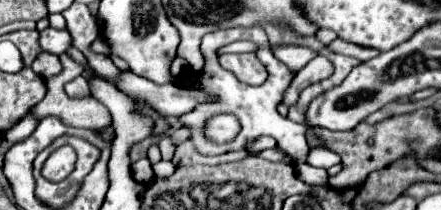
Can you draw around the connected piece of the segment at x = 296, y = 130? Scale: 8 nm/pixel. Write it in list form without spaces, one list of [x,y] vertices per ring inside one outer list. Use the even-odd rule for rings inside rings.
[[[253,26],[253,28],[233,28],[233,30],[217,30],[217,32],[211,32],[211,34],[205,34],[203,40],[201,40],[201,54],[203,54],[203,60],[205,60],[205,68],[201,72],[193,72],[193,70],[187,70],[187,74],[181,80],[181,88],[209,88],[209,92],[217,92],[217,96],[221,96],[221,100],[217,100],[217,104],[199,104],[195,106],[191,112],[187,114],[181,114],[177,116],[177,120],[191,130],[191,140],[195,144],[195,148],[203,154],[203,156],[215,156],[215,154],[225,154],[225,152],[231,152],[231,150],[243,150],[249,142],[261,138],[261,136],[273,136],[279,144],[279,148],[289,148],[289,156],[293,158],[295,164],[301,164],[305,162],[305,156],[307,156],[307,138],[305,138],[305,132],[307,128],[303,124],[295,124],[291,122],[289,118],[283,118],[279,112],[277,112],[277,106],[281,102],[281,94],[287,90],[293,74],[289,72],[289,68],[277,60],[271,52],[271,46],[269,46],[269,40],[267,40],[267,34],[261,26]],[[237,40],[249,40],[257,46],[255,50],[255,56],[261,60],[261,64],[267,68],[267,80],[265,84],[261,86],[249,86],[249,84],[243,84],[239,82],[231,72],[223,70],[221,64],[219,64],[219,54],[217,50],[231,44],[231,42],[237,42]],[[221,112],[229,112],[229,114],[235,114],[241,122],[241,132],[239,136],[233,140],[233,142],[227,142],[227,144],[211,144],[205,140],[203,136],[203,122],[213,116],[213,114],[221,114]]]

